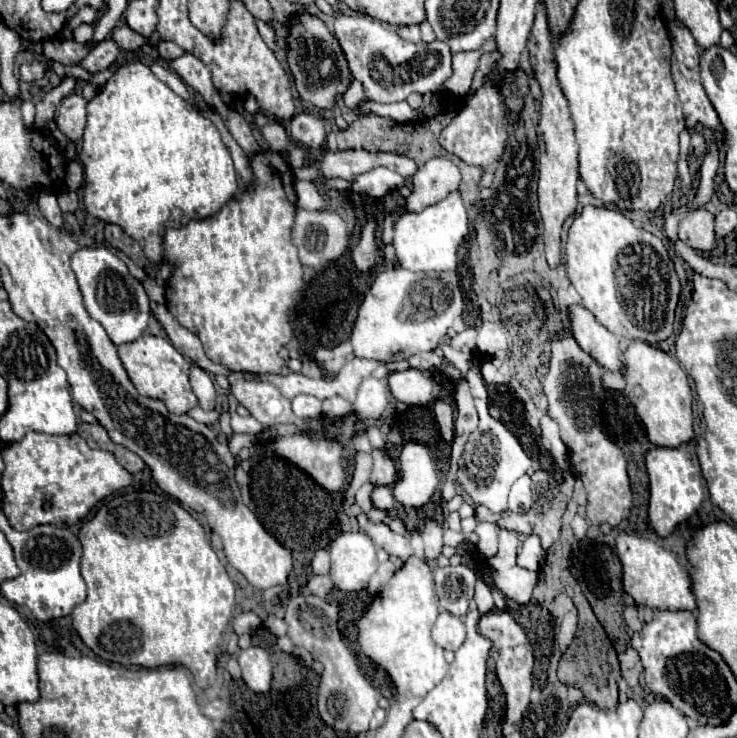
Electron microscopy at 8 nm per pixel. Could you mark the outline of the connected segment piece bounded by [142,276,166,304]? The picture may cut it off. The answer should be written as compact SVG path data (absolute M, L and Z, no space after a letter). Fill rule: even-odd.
M146 276L142 281L142 285L149 295L150 300L159 304L165 303L166 300L164 287L159 286L153 278Z

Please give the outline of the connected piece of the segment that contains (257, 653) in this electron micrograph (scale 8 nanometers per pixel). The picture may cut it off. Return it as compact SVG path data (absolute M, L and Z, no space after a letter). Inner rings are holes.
M250 646L240 650L238 664L242 668L242 680L254 692L268 692L272 680L270 654L260 646Z

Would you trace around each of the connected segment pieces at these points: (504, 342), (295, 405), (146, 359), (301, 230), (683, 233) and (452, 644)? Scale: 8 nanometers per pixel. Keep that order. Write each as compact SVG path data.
M484 322L478 330L478 350L492 356L498 350L506 350L508 348L508 332L502 324L496 322Z
M300 394L292 400L292 412L300 418L314 418L322 414L322 400L318 400L316 396L308 396L308 394Z
M146 334L146 336L140 336L136 342L116 346L116 350L118 350L118 356L120 356L132 384L136 386L136 390L142 396L162 400L166 404L166 408L174 414L186 414L190 408L198 406L198 400L192 394L192 388L188 382L190 362L170 344L168 338Z
M296 208L296 218L294 218L294 226L292 226L292 244L298 248L298 254L300 254L300 260L304 266L326 268L328 262L342 256L344 250L348 248L346 222L334 210L310 212L304 208Z
M704 208L690 212L686 218L680 220L678 236L682 242L692 246L694 250L700 250L700 252L714 250L714 246L716 246L714 216Z
M442 610L432 626L432 638L444 650L452 650L452 652L458 650L466 640L466 628L462 618Z

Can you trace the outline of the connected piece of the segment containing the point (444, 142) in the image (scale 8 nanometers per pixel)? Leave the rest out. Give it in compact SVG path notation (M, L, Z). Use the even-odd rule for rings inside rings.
M490 74L486 84L476 90L476 94L466 102L466 106L458 112L458 116L440 132L438 142L444 150L456 154L460 160L474 166L490 166L494 160L502 156L502 146L508 136L506 128L506 106L502 102L500 90L494 86L496 74Z

